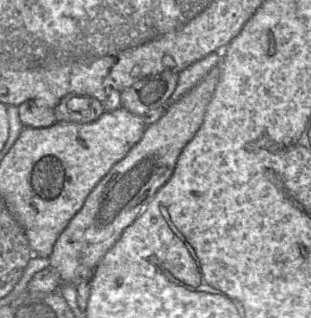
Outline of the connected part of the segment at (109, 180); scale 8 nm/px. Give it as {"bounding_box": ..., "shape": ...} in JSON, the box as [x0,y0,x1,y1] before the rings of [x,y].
{"bounding_box":[49,66,219,285],"shape":[[[217,66],[178,101],[167,105],[162,117],[157,122],[146,126],[141,139],[123,159],[114,164],[109,172],[93,188],[81,209],[72,217],[56,240],[53,251],[49,256],[49,266],[58,272],[62,284],[76,285],[81,279],[88,277],[90,274],[92,276],[102,257],[116,243],[124,230],[147,207],[157,191],[167,183],[173,173],[180,153],[196,134],[203,122],[206,108],[213,96],[218,79],[219,67]]]}

